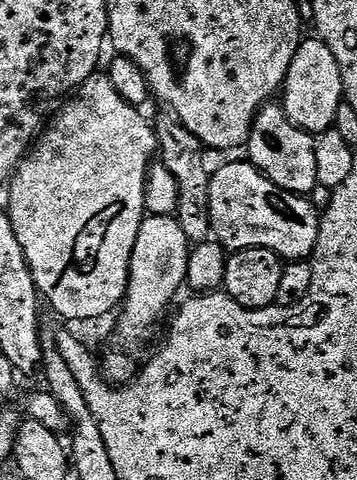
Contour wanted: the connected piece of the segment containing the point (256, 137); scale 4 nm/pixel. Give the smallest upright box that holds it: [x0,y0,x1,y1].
[246,103,318,195]

